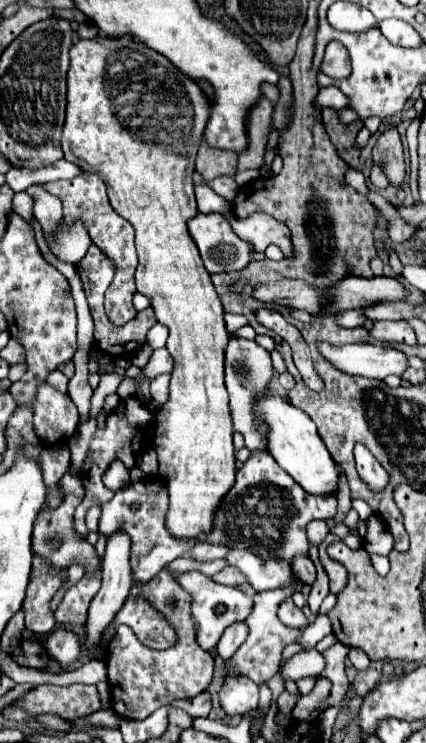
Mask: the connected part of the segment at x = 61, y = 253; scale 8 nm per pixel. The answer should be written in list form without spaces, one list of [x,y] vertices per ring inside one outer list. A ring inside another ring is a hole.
[[[62,223],[60,229],[58,229],[58,239],[48,241],[52,253],[58,259],[62,259],[66,263],[72,263],[72,265],[76,265],[86,255],[86,249],[88,249],[90,243],[92,241],[90,241],[86,229],[80,223],[74,223],[72,227],[66,227]]]

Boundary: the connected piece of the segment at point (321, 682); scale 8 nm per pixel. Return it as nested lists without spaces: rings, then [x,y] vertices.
[[[316,677],[316,687],[308,695],[300,697],[300,701],[296,703],[296,707],[292,709],[292,719],[294,721],[310,719],[310,715],[314,711],[318,711],[320,705],[328,699],[330,689],[332,689],[332,683],[326,677]]]

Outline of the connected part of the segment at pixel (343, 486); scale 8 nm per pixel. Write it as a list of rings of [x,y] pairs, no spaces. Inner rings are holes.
[[[336,463],[338,465],[338,475],[340,475],[340,493],[338,493],[338,511],[336,511],[336,517],[334,517],[334,523],[342,523],[344,521],[344,517],[346,517],[346,513],[350,511],[350,503],[352,503],[352,499],[350,499],[350,489],[348,489],[348,479],[346,479],[346,471],[342,469],[342,465],[340,463]]]

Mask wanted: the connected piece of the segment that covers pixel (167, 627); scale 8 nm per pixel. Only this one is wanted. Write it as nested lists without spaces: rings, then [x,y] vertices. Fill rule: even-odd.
[[[128,597],[122,609],[114,615],[114,621],[106,627],[102,641],[104,647],[110,643],[110,637],[114,637],[118,625],[130,625],[136,637],[152,647],[152,649],[168,649],[170,645],[178,643],[178,635],[174,627],[166,621],[166,617],[158,615],[158,609],[152,609],[150,601],[142,601],[142,597]]]

